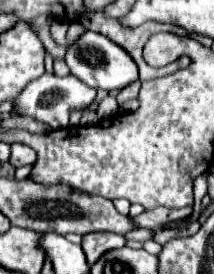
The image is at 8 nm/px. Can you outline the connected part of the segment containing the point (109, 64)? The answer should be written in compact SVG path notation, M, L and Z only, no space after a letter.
M86 31L84 35L80 35L80 39L66 49L64 61L74 77L94 89L122 89L138 79L138 67L136 63L132 63L132 59L128 59L128 53L116 43L112 43L108 37L94 31Z

